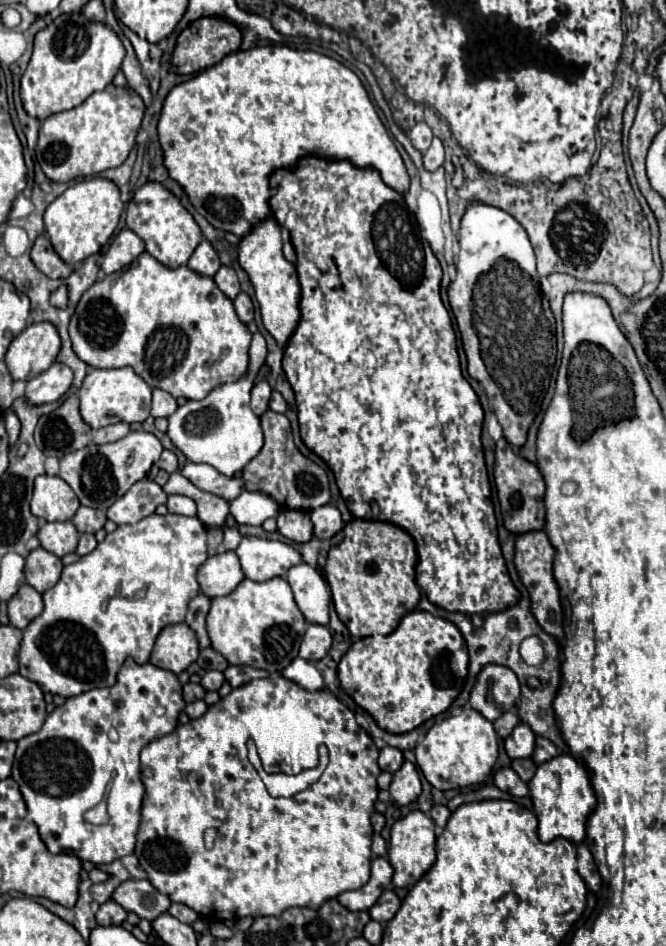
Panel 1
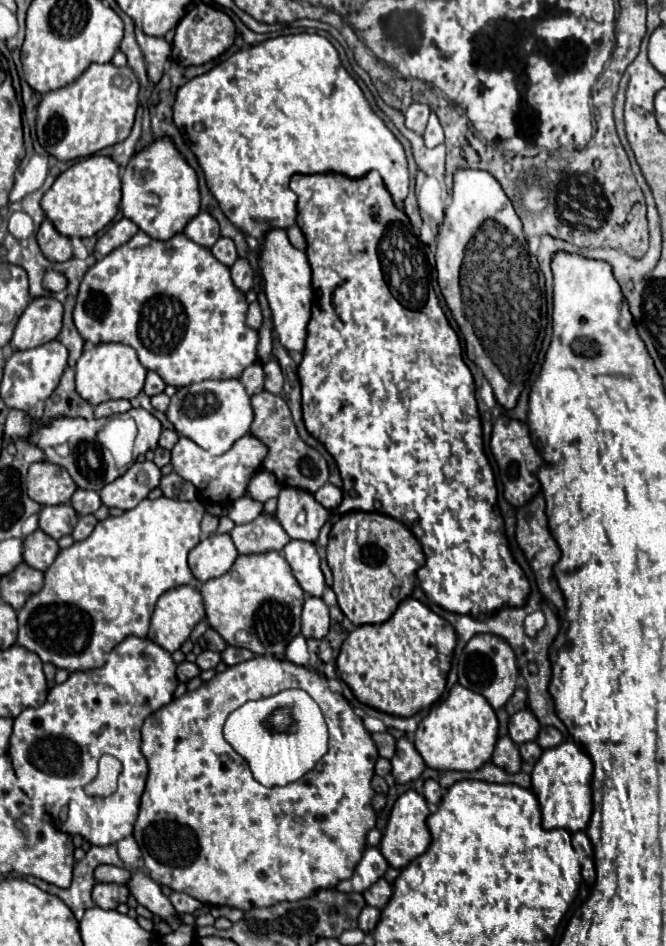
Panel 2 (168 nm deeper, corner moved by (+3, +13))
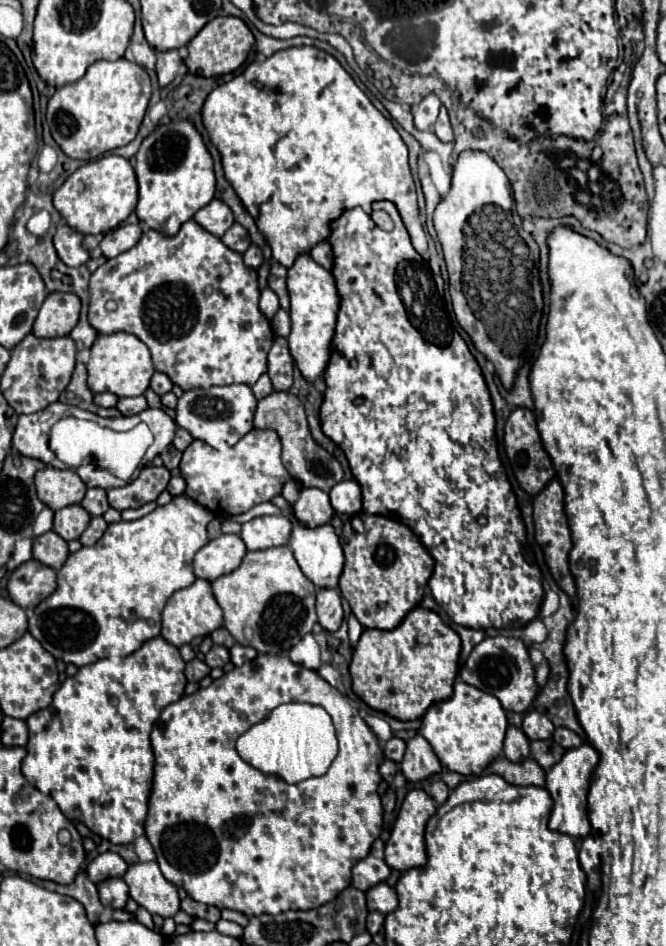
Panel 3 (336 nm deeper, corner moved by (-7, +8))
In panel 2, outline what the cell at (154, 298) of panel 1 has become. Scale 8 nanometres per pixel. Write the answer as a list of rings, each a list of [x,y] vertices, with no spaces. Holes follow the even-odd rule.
[[[138,232],[130,242],[126,242],[124,246],[116,248],[114,252],[110,252],[104,260],[96,262],[84,276],[82,284],[80,284],[80,292],[78,292],[78,300],[74,306],[74,324],[78,328],[78,334],[82,336],[82,340],[98,346],[98,344],[108,344],[108,342],[116,342],[116,344],[128,344],[138,352],[138,358],[142,362],[142,366],[146,370],[154,370],[166,384],[172,386],[190,386],[202,380],[226,380],[226,378],[240,378],[240,374],[244,372],[244,368],[248,368],[252,362],[258,360],[256,356],[256,344],[258,344],[258,332],[250,330],[246,326],[246,312],[248,312],[248,302],[246,296],[232,284],[230,278],[230,270],[224,268],[224,264],[220,264],[210,250],[200,248],[198,244],[192,244],[192,240],[188,240],[184,234],[178,234],[166,242],[160,240],[152,240],[150,236],[146,236],[144,232]]]

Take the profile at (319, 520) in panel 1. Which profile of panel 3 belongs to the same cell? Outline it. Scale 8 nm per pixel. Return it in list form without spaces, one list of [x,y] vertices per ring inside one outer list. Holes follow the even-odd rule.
[[[356,479],[340,481],[330,491],[330,501],[336,513],[344,515],[356,515],[362,511],[362,491],[360,483]]]

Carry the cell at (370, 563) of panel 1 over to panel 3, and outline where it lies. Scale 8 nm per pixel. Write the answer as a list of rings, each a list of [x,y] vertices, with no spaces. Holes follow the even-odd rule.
[[[364,513],[362,523],[364,535],[348,529],[340,535],[346,559],[338,587],[362,627],[396,629],[406,613],[420,605],[434,569],[434,559],[420,539],[400,521]]]

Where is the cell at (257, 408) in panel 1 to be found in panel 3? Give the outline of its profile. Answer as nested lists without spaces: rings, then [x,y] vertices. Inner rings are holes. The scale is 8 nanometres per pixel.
[[[264,373],[254,385],[252,385],[252,391],[254,391],[254,395],[256,395],[256,399],[262,399],[262,397],[266,397],[266,395],[270,395],[274,389],[272,389],[272,383],[270,383],[270,377]]]

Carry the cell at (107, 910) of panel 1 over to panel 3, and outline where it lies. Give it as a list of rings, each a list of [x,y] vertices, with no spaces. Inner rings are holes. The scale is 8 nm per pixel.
[[[110,877],[104,879],[98,885],[98,893],[100,893],[100,901],[104,907],[110,909],[122,909],[128,901],[128,885],[122,881],[122,877]]]

